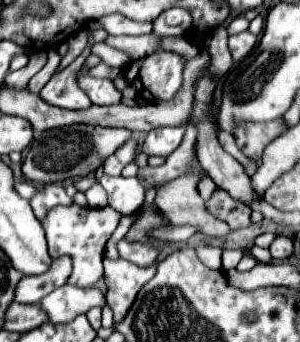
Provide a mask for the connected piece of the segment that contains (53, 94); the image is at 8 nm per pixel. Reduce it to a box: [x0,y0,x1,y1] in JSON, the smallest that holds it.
[40,56,92,110]

